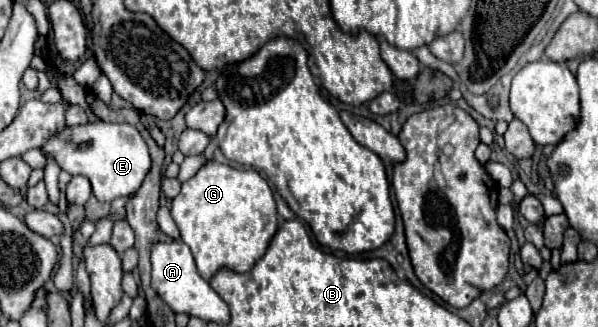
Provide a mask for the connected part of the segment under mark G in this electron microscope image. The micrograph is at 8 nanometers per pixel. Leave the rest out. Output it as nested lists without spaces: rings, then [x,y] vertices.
[[[208,160],[190,180],[182,184],[180,194],[170,204],[170,214],[178,224],[180,240],[190,246],[196,268],[204,280],[210,280],[212,274],[222,266],[234,272],[248,272],[266,252],[268,242],[278,230],[276,202],[268,182],[256,170],[238,170],[228,164],[218,164],[216,160]]]

